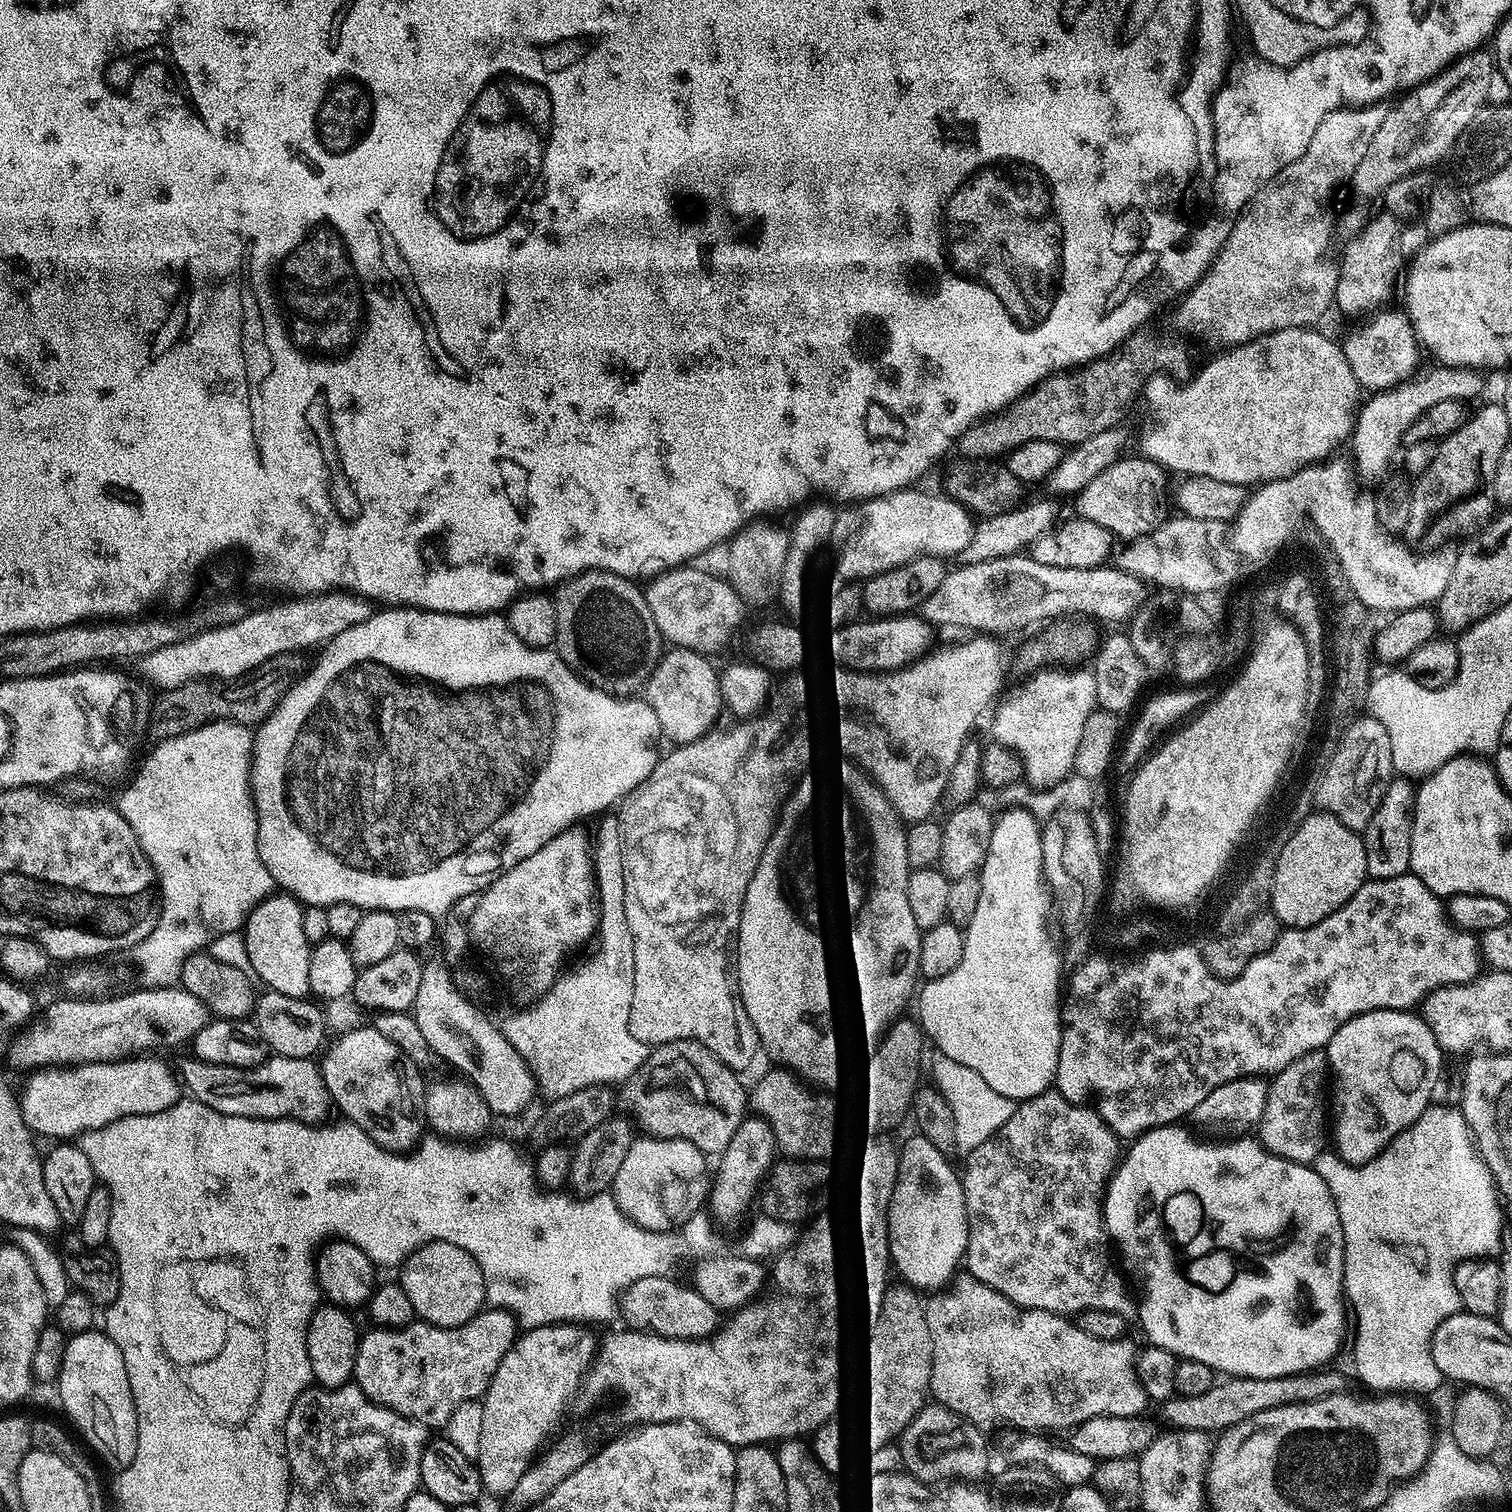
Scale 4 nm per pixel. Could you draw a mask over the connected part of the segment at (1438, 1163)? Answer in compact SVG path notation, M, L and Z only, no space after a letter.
M1433 1103L1422 1115L1415 1120L1406 1130L1402 1130L1402 1134L1398 1134L1395 1138L1384 1147L1370 1162L1365 1164L1351 1164L1346 1162L1334 1150L1325 1150L1318 1154L1315 1165L1318 1178L1322 1178L1322 1182L1326 1182L1326 1186L1330 1190L1330 1194L1334 1198L1334 1206L1338 1206L1338 1222L1342 1222L1342 1238L1344 1239L1344 1295L1347 1303L1350 1305L1350 1312L1356 1315L1356 1349L1353 1350L1352 1356L1356 1359L1356 1376L1365 1384L1365 1389L1371 1390L1376 1394L1421 1394L1420 1392L1432 1392L1439 1384L1445 1383L1444 1375L1440 1372L1438 1366L1434 1364L1432 1357L1432 1339L1434 1338L1434 1330L1438 1330L1438 1326L1442 1326L1442 1322L1446 1322L1446 1318L1450 1318L1456 1312L1461 1311L1460 1295L1456 1289L1456 1268L1463 1260L1474 1260L1477 1258L1492 1258L1501 1251L1502 1241L1504 1236L1504 1219L1506 1213L1502 1207L1500 1193L1496 1187L1496 1182L1493 1180L1490 1170L1484 1164L1484 1159L1480 1157L1480 1153L1476 1151L1476 1145L1472 1142L1472 1132L1468 1129L1468 1123L1464 1117L1464 1113L1459 1107L1448 1104Z

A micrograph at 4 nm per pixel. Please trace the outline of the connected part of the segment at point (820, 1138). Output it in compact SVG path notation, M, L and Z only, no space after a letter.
M775 1067L750 1088L751 1111L774 1130L776 1147L781 1153L785 1152L785 1157L801 1162L827 1161L827 1156L835 1154L836 1139L840 1136L840 1108L835 1098L827 1096L824 1093L827 1091L813 1090L789 1069Z

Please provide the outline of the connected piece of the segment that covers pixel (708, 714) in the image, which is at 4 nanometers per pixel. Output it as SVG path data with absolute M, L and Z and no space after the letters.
M675 646L667 649L669 652L657 662L652 668L652 673L648 676L648 681L644 684L642 698L654 710L654 718L658 718L658 726L662 736L672 740L673 745L685 744L690 740L695 740L701 732L713 725L716 715L722 709L722 697L720 694L720 684L718 681L717 669L712 669L712 664L707 659L707 655L695 652L689 648L677 648Z

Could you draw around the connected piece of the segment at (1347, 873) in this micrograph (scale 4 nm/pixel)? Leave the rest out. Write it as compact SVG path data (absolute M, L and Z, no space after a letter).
M1314 813L1304 820L1304 828L1300 830L1299 836L1288 844L1287 851L1284 852L1283 859L1279 861L1280 873L1277 876L1277 886L1275 897L1272 902L1274 915L1277 918L1284 918L1284 926L1290 928L1309 928L1322 918L1330 918L1334 910L1338 910L1369 879L1367 872L1366 846L1363 835L1354 830L1350 830L1338 818L1329 816L1328 813Z

